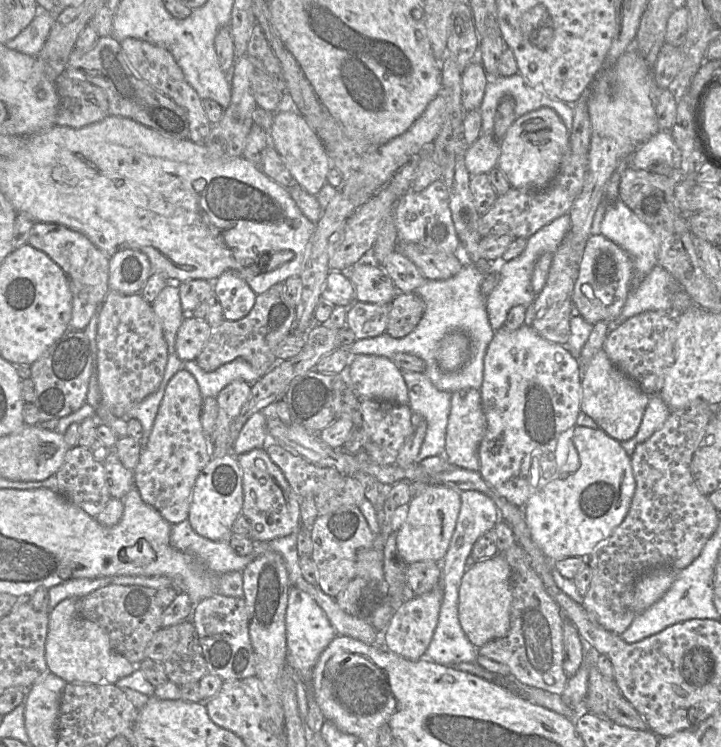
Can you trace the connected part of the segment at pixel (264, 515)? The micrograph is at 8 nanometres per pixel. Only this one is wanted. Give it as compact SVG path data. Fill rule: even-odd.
M264 448L237 456L242 470L243 505L241 514L249 521L248 537L254 542L268 542L297 531L300 522L300 499L294 493L279 467Z

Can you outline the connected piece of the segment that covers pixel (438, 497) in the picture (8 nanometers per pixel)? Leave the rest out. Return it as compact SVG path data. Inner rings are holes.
M427 485L408 503L408 514L396 534L397 549L406 564L441 562L450 543L461 507L460 492L444 485Z

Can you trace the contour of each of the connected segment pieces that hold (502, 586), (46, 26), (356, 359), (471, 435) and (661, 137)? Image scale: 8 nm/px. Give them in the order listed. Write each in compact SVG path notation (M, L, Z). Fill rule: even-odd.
M501 553L468 567L458 593L458 617L468 640L476 648L504 637L510 628L511 568Z
M39 9L32 22L5 45L23 54L37 56L44 46L55 20L56 14Z
M353 356L345 373L351 388L361 399L408 404L408 389L401 370L389 358Z
M465 388L451 393L444 456L450 465L479 471L478 447L486 430L479 389Z
M660 130L633 153L629 158L629 166L647 171L658 163L673 167L675 145L671 134L667 130Z

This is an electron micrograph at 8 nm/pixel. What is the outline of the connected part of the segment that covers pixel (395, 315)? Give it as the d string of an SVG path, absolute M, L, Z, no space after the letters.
M398 292L389 304L386 333L403 338L417 326L424 310L425 304L417 294Z

